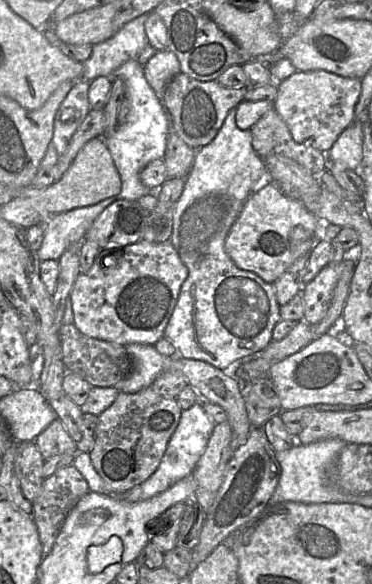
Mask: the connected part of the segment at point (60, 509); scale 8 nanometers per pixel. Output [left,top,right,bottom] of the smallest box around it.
[31,464,90,557]

